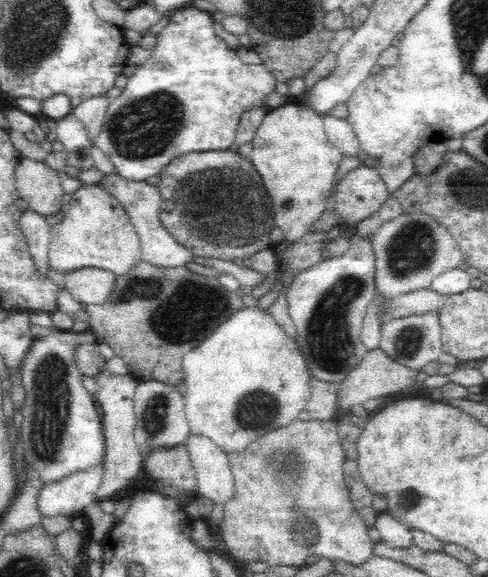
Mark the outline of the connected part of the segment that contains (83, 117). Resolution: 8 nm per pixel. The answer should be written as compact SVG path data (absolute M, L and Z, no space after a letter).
M92 97L82 101L72 109L71 114L86 128L89 140L94 144L98 133L102 129L105 113L110 105L111 97Z

